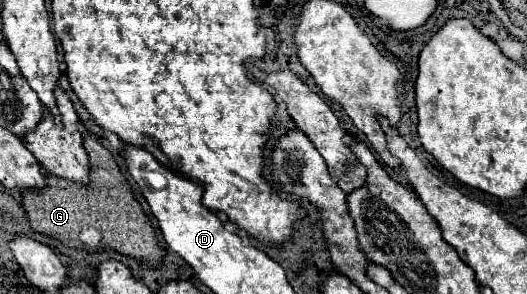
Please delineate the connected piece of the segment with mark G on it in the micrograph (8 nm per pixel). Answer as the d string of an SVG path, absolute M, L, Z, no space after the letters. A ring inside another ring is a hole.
M83 131L83 135L85 135L83 145L91 161L89 187L79 187L79 183L71 183L55 175L47 175L47 187L43 191L39 193L25 191L23 195L23 207L29 217L31 229L41 235L55 237L67 247L83 249L79 235L83 229L91 227L101 233L107 249L113 249L137 261L149 261L151 267L159 267L165 251L159 247L155 229L151 227L139 201L131 193L131 185L121 175L113 155L89 131Z

